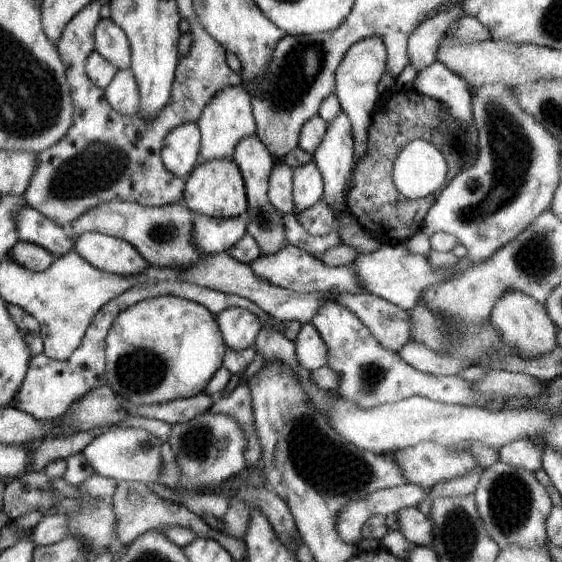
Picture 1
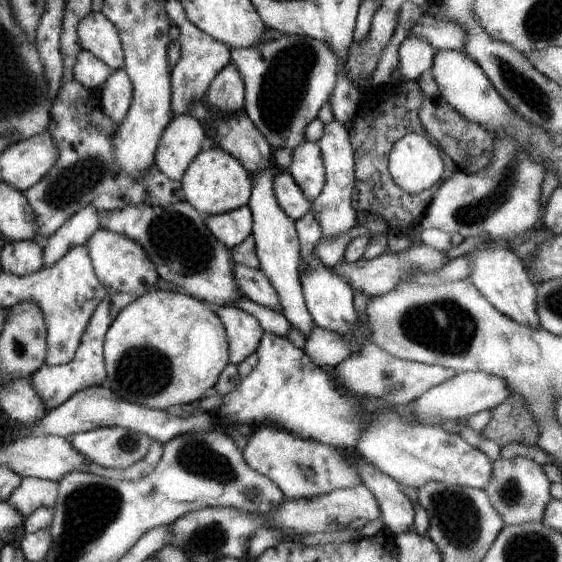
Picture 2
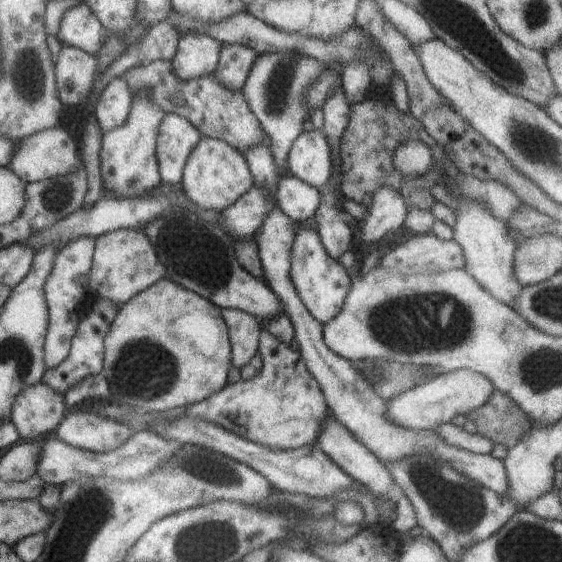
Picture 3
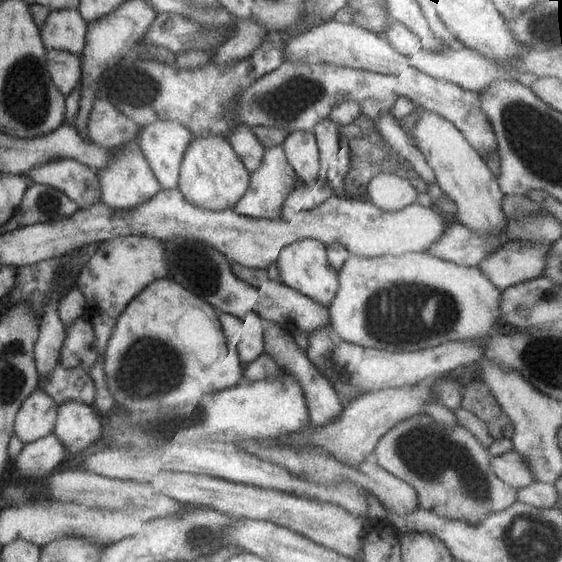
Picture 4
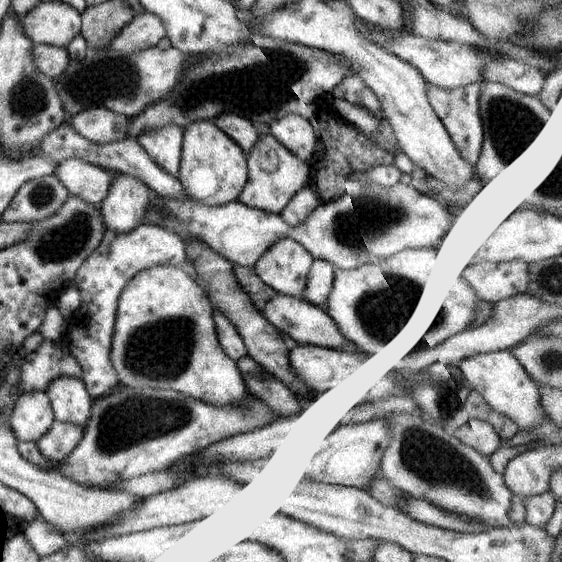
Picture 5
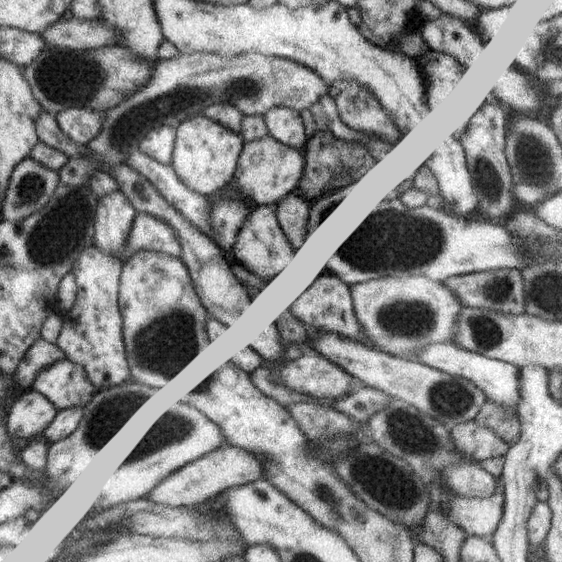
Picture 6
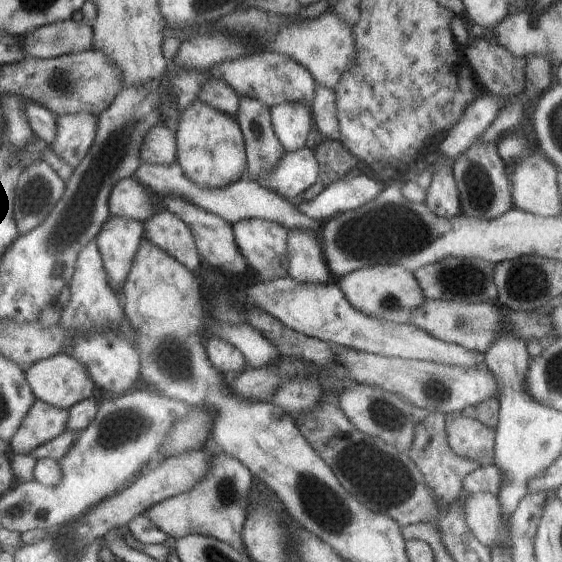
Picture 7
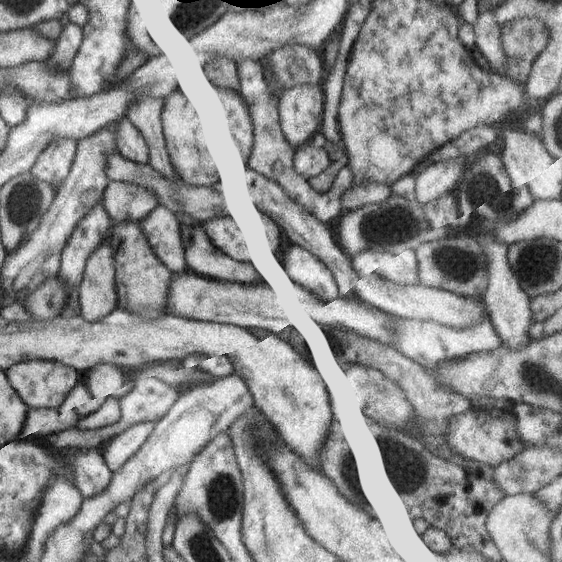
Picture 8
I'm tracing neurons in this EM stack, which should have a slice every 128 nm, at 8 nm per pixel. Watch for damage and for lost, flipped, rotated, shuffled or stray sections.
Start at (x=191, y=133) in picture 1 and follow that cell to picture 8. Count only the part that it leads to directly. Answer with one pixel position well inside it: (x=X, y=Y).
(x=130, y=144)

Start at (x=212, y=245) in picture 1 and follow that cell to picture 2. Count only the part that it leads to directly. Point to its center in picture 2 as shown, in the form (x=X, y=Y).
(x=230, y=228)

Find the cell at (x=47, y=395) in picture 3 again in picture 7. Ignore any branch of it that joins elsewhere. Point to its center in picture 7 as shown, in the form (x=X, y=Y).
(x=42, y=423)

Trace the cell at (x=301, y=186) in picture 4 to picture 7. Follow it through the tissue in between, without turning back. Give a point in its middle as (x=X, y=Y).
(x=305, y=262)

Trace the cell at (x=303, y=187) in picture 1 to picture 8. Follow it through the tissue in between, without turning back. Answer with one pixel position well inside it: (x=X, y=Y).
(x=301, y=107)

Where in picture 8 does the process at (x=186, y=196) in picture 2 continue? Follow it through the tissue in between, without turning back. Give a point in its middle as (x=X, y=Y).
(x=196, y=137)

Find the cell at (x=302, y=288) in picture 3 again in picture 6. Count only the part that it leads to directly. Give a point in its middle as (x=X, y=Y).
(x=260, y=247)

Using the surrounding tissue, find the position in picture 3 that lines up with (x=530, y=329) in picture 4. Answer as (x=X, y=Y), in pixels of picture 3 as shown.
(x=527, y=335)

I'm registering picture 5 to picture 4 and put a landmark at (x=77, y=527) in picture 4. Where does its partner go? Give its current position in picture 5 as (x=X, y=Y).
(x=81, y=525)

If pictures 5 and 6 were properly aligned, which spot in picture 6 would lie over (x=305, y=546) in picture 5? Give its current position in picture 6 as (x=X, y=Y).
(x=299, y=537)

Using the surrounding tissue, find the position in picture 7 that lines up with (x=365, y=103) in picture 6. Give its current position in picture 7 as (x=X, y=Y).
(x=377, y=113)

